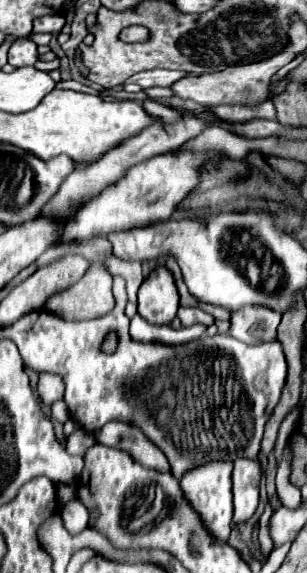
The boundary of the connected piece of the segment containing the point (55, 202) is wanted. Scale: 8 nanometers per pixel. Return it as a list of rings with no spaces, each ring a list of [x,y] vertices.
[[[184,111],[180,115],[180,119],[176,123],[164,123],[164,125],[150,125],[148,129],[142,129],[142,133],[138,133],[136,137],[128,139],[128,141],[122,141],[116,149],[108,151],[104,157],[100,157],[100,161],[92,163],[88,169],[84,171],[72,171],[64,183],[60,185],[60,191],[44,205],[44,213],[48,215],[68,215],[72,205],[84,197],[96,197],[96,193],[100,193],[102,189],[106,189],[108,185],[116,183],[132,165],[136,163],[142,163],[142,161],[148,161],[150,157],[154,155],[160,155],[160,153],[168,153],[168,151],[174,151],[178,147],[184,145],[184,141],[190,141],[192,137],[198,137],[204,129],[208,129],[210,125],[220,125],[222,129],[228,129],[230,133],[236,133],[238,135],[238,129],[240,129],[240,123],[232,123],[232,121],[204,121],[204,119],[198,119],[194,113],[190,111]]]

